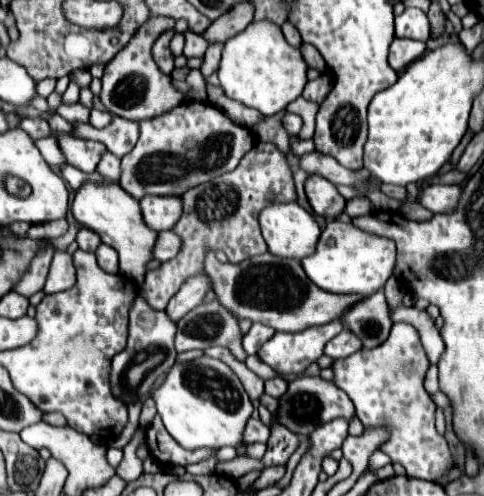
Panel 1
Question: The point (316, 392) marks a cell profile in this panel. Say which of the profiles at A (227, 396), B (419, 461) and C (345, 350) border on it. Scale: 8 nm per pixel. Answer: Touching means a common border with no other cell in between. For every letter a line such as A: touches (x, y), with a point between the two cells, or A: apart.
A: apart
B: touches (346, 395)
C: apart

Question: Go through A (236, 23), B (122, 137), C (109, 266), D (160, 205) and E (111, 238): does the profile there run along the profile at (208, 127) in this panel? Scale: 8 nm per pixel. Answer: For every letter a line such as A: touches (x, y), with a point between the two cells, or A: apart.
A: apart
B: touches (136, 140)
C: apart
D: touches (160, 195)
E: touches (128, 192)

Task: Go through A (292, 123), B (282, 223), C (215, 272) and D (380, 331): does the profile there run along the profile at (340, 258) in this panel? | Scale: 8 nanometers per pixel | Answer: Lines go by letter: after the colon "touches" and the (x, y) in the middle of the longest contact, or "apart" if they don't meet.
A: apart
B: touches (315, 247)
C: touches (322, 288)
D: touches (373, 293)

